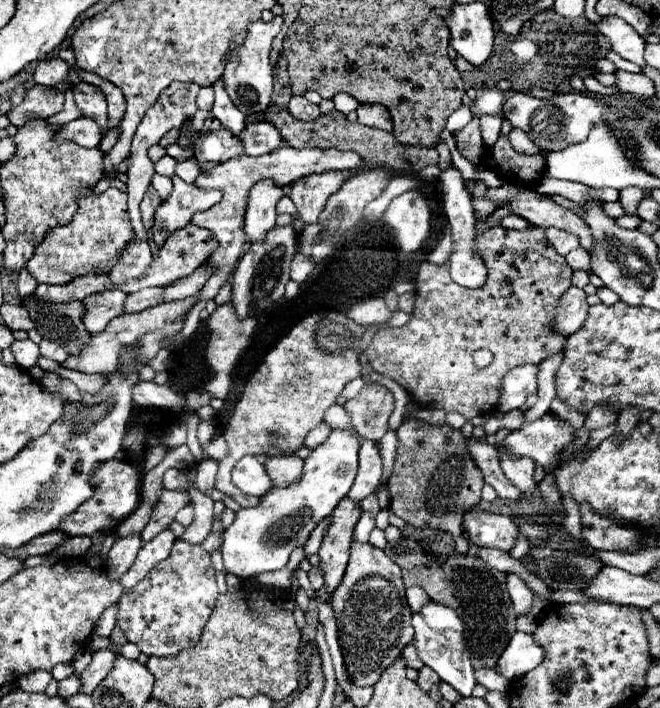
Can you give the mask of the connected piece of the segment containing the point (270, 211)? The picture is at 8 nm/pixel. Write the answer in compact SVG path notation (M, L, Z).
M271 179L259 181L249 191L249 201L245 209L245 233L249 241L261 241L269 229L275 225L275 205L285 197L283 187L275 185Z

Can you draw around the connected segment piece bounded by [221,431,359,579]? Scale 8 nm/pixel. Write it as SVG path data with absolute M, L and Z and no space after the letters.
M331 431L327 441L313 449L305 459L305 469L297 485L273 487L255 507L239 509L231 527L223 535L225 569L241 579L265 571L279 571L287 565L295 547L303 547L311 531L331 515L337 501L345 497L357 475L359 437L351 431Z

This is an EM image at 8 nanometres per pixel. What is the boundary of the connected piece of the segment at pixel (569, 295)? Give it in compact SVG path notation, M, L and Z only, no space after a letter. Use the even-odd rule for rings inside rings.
M569 287L557 305L555 321L551 321L551 329L555 333L561 333L563 337L569 337L575 333L583 321L587 319L587 301L585 301L585 291L577 287Z

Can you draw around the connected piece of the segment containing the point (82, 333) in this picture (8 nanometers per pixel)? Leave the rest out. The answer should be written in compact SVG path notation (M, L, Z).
M27 295L23 297L23 307L29 311L37 333L43 339L51 339L65 347L67 353L79 353L81 345L89 339L85 325L81 321L83 303L69 301L69 303L49 303L41 301L39 297Z

